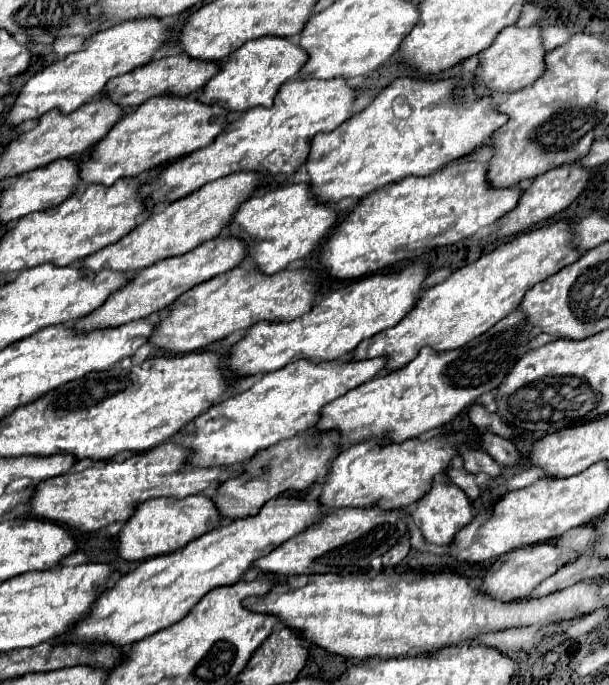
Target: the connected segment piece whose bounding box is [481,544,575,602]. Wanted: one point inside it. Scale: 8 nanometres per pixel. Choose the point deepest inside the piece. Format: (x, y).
(514, 574)

